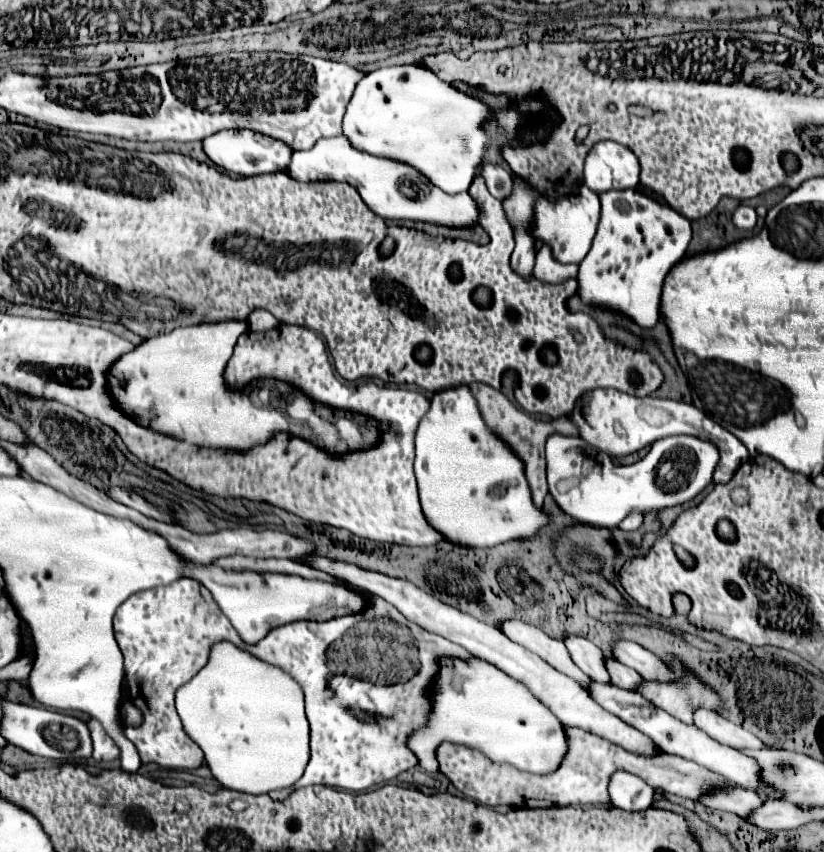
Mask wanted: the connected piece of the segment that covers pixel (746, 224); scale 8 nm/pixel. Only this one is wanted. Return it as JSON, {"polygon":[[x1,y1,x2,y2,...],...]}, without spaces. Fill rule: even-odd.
{"polygon":[[745,205,737,207,737,211,733,213,733,223,735,223,735,227,741,229,741,231,753,231,753,227,755,227,755,223,757,223,757,213,755,213,755,209,753,209,753,207,745,207]]}

